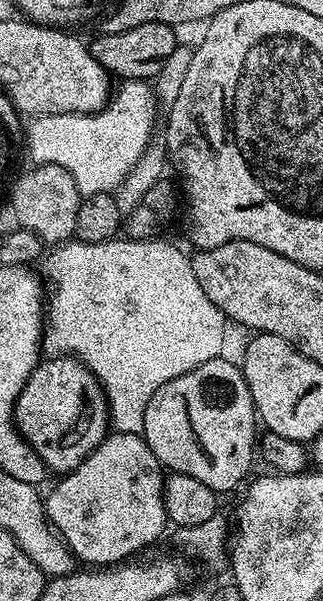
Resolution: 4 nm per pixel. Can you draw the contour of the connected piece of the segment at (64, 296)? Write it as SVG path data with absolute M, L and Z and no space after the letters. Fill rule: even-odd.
M127 236L106 242L70 240L59 245L55 254L47 253L41 263L41 273L48 283L43 351L50 356L78 358L92 371L106 394L111 427L119 434L141 434L144 411L156 391L164 388L168 380L176 380L176 376L184 376L184 372L219 357L226 342L228 319L200 288L196 272L192 272L191 255L170 242L158 241Z

